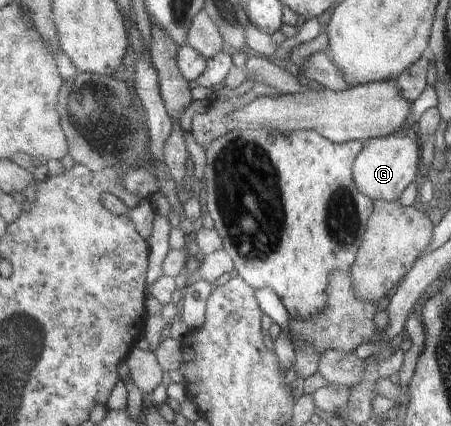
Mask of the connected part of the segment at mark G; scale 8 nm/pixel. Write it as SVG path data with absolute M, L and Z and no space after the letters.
M393 133L382 138L373 138L365 143L359 155L352 165L352 180L356 188L367 195L371 201L383 200L395 202L401 195L401 191L413 181L415 171L420 166L420 151L414 142L405 137L403 133Z

